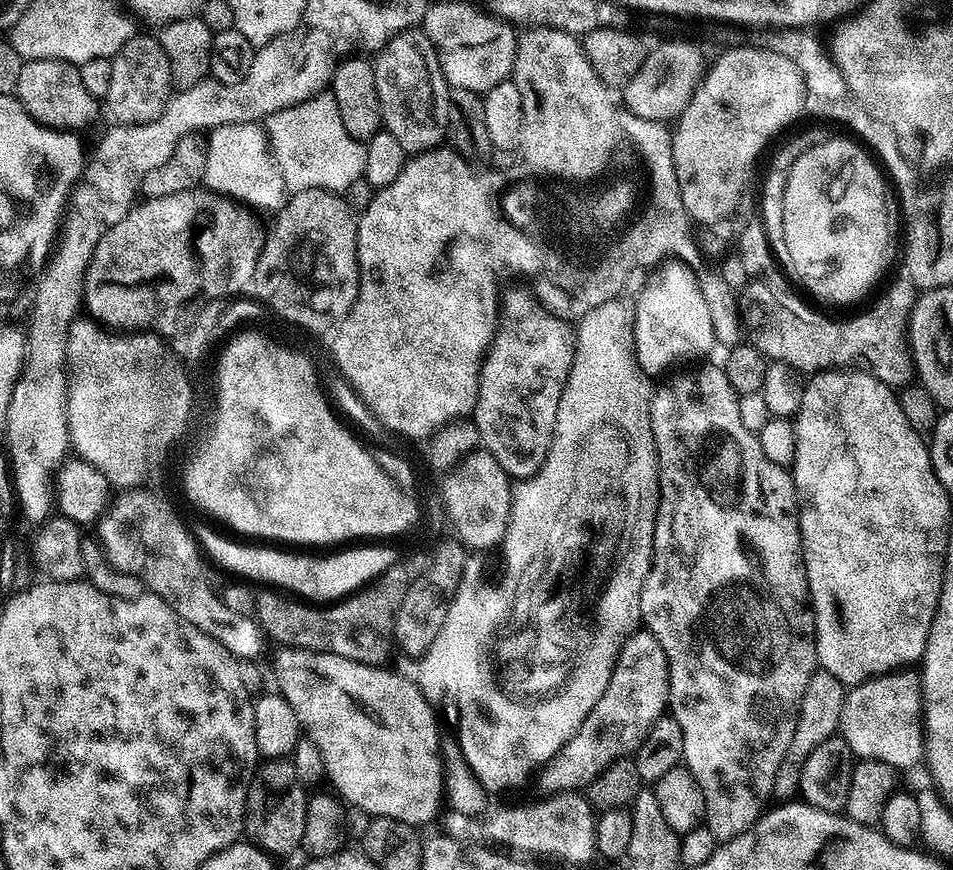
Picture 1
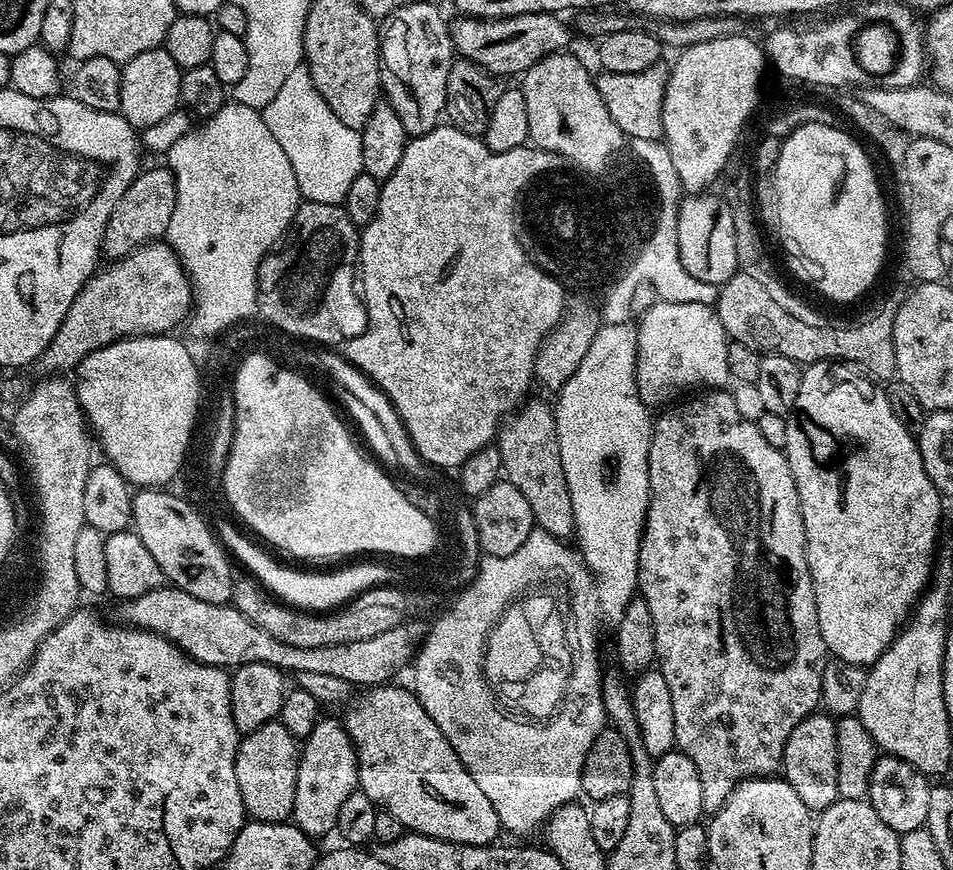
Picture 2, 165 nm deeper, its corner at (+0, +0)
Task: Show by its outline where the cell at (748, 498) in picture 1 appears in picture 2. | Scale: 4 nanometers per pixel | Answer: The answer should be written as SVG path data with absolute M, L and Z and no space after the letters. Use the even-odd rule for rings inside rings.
M708 390L693 396L696 397L685 404L673 403L664 410L669 412L655 417L652 426L648 455L650 498L643 536L637 550L638 574L634 577L634 583L639 599L650 606L650 618L654 618L658 671L666 678L666 686L670 686L670 698L674 701L676 748L686 753L690 762L694 762L698 778L702 778L702 806L705 813L714 814L732 797L733 790L742 781L772 776L781 771L790 730L794 730L798 722L813 715L821 707L822 670L828 664L830 653L818 626L816 595L808 569L806 530L802 522L798 486L794 486L794 474L790 474L788 459L781 449L770 446L770 442L762 438L757 421L747 420L738 414L738 406L734 406L731 391Z

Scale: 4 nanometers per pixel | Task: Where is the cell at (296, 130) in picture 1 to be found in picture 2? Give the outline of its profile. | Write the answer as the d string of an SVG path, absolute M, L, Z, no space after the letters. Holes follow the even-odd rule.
M301 62L294 68L293 73L285 79L285 84L278 90L277 97L269 106L263 108L262 113L268 129L286 153L294 169L301 197L305 201L341 205L352 181L363 171L360 131L346 126L326 104L326 100L319 94L313 79L310 78L307 63Z

